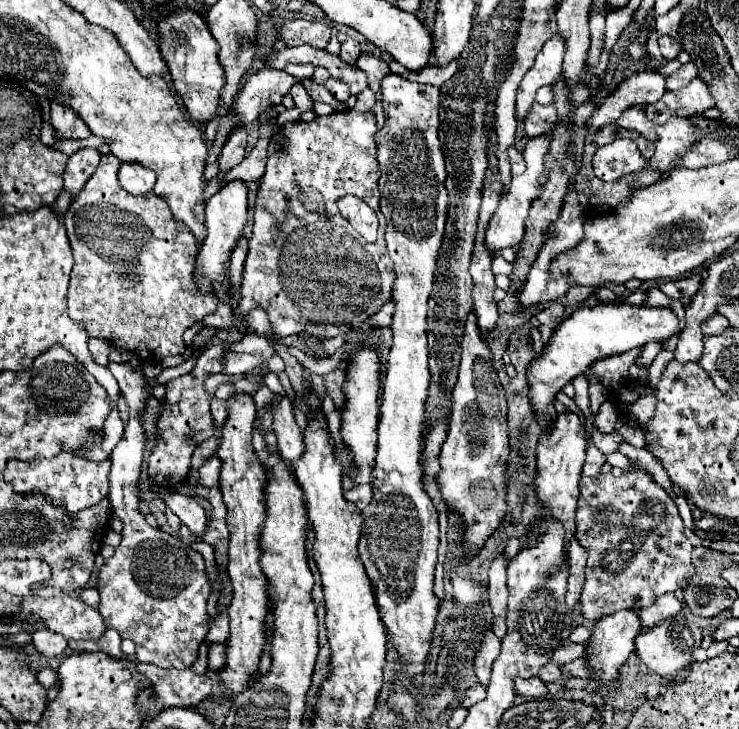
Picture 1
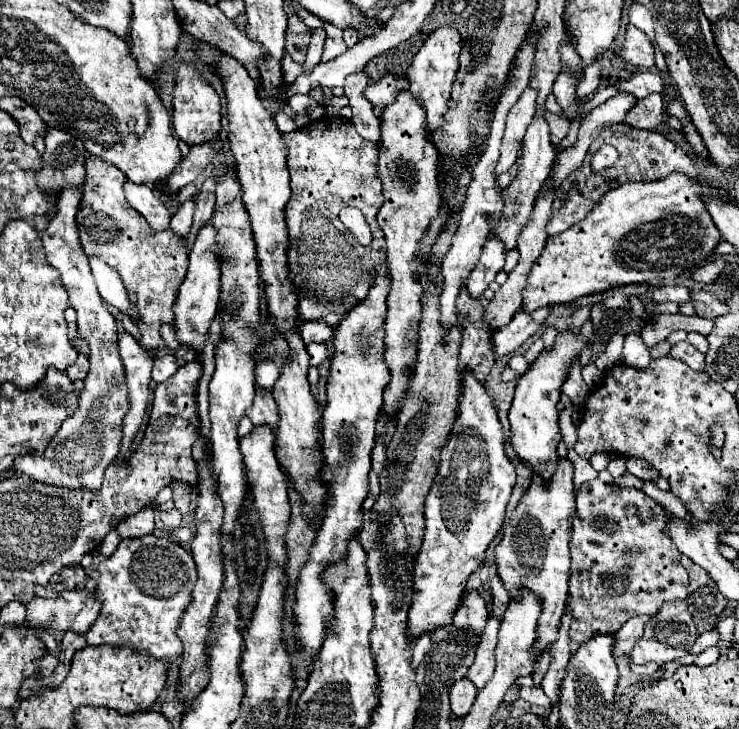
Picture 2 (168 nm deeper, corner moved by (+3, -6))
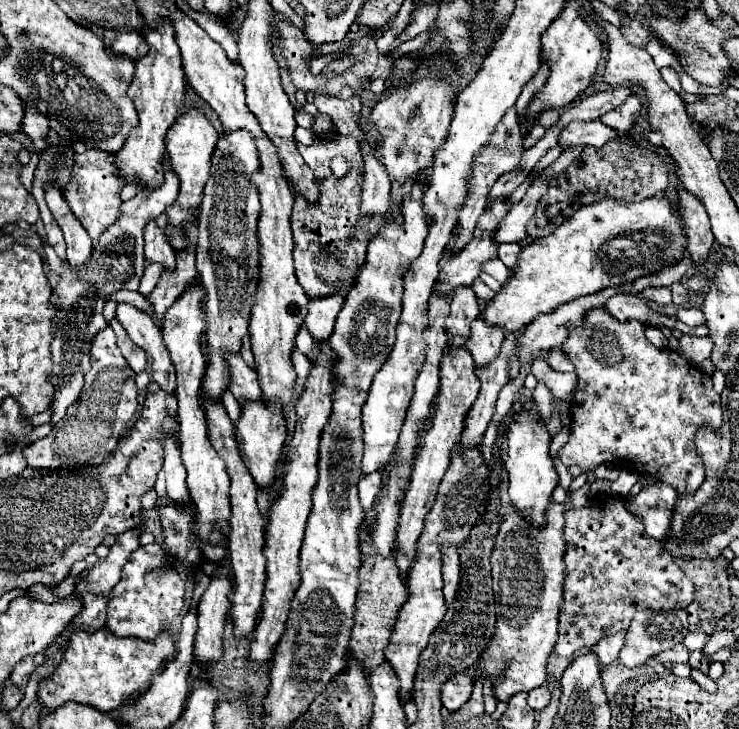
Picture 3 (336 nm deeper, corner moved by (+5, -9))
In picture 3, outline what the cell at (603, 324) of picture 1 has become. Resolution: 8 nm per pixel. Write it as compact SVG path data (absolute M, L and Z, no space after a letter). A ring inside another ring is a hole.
M529 400L521 408L521 414L517 414L517 418L513 418L513 422L509 422L509 428L507 428L509 450L507 450L505 468L509 472L511 502L515 504L515 508L519 510L519 514L523 518L533 522L533 526L545 524L545 510L547 510L551 492L555 490L555 486L559 482L557 470L549 456L549 444L551 444L549 428L547 428L547 424L543 424L535 400Z

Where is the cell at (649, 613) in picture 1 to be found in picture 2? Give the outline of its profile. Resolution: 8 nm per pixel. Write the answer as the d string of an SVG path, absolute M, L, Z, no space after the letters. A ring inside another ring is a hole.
M639 615L635 619L629 619L613 637L615 637L615 651L629 653L635 645L635 641L643 635L643 627L647 623L649 615Z

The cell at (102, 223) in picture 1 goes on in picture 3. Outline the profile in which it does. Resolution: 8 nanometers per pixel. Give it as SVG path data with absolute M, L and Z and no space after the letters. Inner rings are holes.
M95 148L85 150L83 154L75 154L71 182L65 186L65 192L63 192L71 212L81 222L81 226L85 226L85 230L93 242L97 242L97 238L101 238L105 228L109 228L113 222L117 222L121 204L123 204L119 194L121 194L121 188L125 186L125 178L107 158L109 156L105 152L95 150Z

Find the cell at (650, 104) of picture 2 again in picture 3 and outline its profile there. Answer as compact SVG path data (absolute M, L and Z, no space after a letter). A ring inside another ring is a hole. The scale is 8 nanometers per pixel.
M629 96L619 108L603 114L601 122L607 124L609 128L617 130L619 134L629 134L641 116L641 110L643 110L643 104L641 104L639 96Z

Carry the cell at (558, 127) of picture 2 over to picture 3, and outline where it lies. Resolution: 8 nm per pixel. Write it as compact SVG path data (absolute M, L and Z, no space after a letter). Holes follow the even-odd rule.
M599 120L593 122L571 122L569 126L565 126L565 130L561 130L559 134L559 146L567 148L567 146L595 146L601 148L607 140L615 138L617 132L605 124L601 124Z

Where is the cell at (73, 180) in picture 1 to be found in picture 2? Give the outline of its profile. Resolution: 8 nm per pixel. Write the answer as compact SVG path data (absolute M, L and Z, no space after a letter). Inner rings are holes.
M67 191L63 199L59 199L57 215L49 223L43 233L43 249L47 261L61 273L61 281L69 293L69 301L77 311L77 329L79 337L89 345L89 363L91 369L83 379L85 387L79 395L79 407L61 423L57 435L51 439L43 455L25 453L15 459L13 469L15 475L25 473L37 481L51 485L67 485L73 489L87 487L99 491L103 483L103 473L107 465L117 457L121 439L123 439L123 417L129 411L127 399L127 381L125 367L117 349L117 325L115 317L107 311L103 299L99 299L99 291L95 291L95 279L91 279L91 271L87 267L87 257L83 255L79 233L75 225L77 205L81 199L81 191Z

